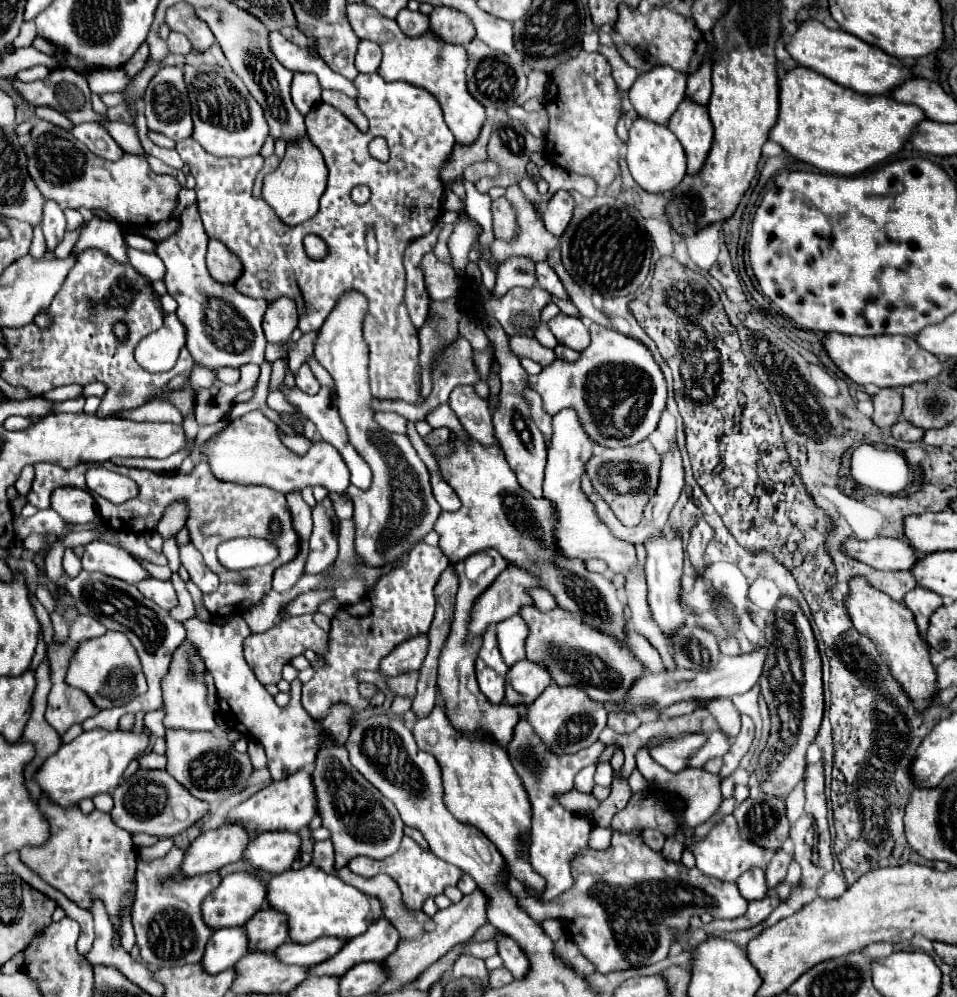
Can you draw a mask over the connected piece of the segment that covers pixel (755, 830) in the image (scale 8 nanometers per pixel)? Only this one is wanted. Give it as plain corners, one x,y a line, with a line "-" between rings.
778,797
746,799
734,809
742,839
748,839
764,849
778,851
788,837
788,819
784,815
784,801

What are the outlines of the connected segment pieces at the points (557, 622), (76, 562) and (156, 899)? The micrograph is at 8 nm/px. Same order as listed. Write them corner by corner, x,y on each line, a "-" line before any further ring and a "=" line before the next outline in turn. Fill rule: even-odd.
530,605
522,607
520,615
528,625
526,659
542,661
542,665
548,665
556,685
574,685
584,689
592,699
600,701
602,705
622,707
628,689
646,671
646,667
634,657
630,647
620,645
620,641
616,641
612,635
590,627
566,609
556,607
552,611
542,613
=
66,547
64,571
68,573
68,577
76,577
76,573
82,571
82,565
80,565
80,559
76,557
76,553
74,553
74,547
=
172,847
168,855
152,861
138,861
136,867
136,899
132,905
132,925
136,933
136,945
140,947
142,961
154,969
162,967
180,967
188,963
200,963
204,955
204,947
212,937
214,929
210,929
204,919
200,905
206,895
210,895
222,881
218,871
184,877
182,881
174,881
186,849
-
146,879
164,879
160,885
146,885

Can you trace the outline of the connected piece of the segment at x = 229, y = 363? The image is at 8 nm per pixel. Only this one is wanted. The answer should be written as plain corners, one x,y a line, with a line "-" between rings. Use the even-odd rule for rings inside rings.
196,205
186,207
179,220
182,221
180,229
168,239
156,243
156,253
166,265
164,283
168,287
168,293
178,301
176,315
180,317
180,321
184,321
184,325
188,325
186,349
190,351
194,363
210,371
220,367
242,367
246,363
262,365
266,349
262,331
262,317
268,307
266,299
248,297
240,293
236,287
216,283
210,277
206,267
208,235
204,231
-
208,321
222,321
222,325
214,327
-
232,321
238,321
238,325
232,325

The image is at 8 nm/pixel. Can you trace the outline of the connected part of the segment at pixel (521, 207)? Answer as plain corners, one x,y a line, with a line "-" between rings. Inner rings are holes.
510,185
506,189
508,201
516,205
516,219
520,221
520,237
508,245
506,241
494,241
492,243
492,255
496,257
496,263
504,263
508,257
528,257
530,261
546,261
548,253
560,245
558,237
546,231
542,223
542,215
530,203
522,189
518,185

